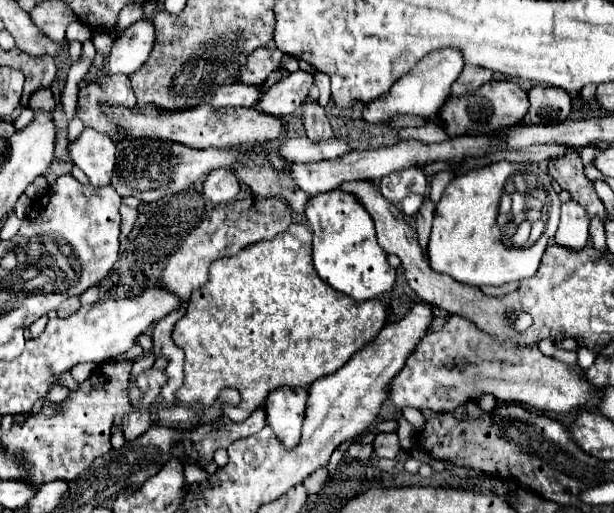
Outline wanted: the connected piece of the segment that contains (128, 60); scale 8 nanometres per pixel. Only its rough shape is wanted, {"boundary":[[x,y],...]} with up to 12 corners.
{"boundary":[[141,18],[111,48],[109,76],[133,74],[149,58],[155,26]]}

